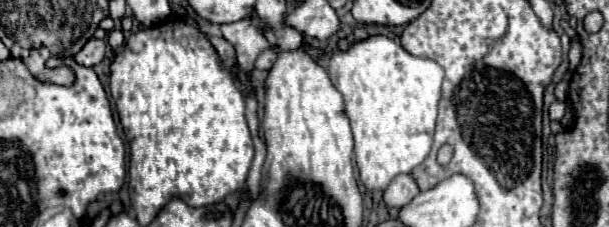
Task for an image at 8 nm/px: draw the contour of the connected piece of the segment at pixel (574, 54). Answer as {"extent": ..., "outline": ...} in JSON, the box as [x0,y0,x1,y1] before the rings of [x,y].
{"extent":[569,39,581,71],"outline":[[[571,39],[571,49],[569,49],[569,71],[575,71],[575,67],[581,61],[581,43],[579,39]]]}

